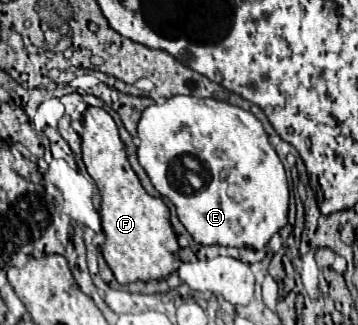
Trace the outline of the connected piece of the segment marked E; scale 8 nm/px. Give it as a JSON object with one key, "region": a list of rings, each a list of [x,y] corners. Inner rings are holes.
{"region":[[[174,95],[164,103],[152,103],[138,121],[138,161],[152,185],[168,197],[186,231],[200,245],[228,245],[262,249],[288,219],[288,181],[284,167],[272,149],[262,123],[240,107],[218,99]]]}

